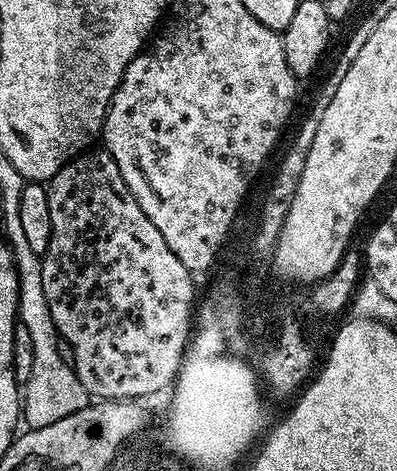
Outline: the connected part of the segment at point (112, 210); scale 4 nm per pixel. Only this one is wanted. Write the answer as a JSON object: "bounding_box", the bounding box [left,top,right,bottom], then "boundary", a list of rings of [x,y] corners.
{"bounding_box":[42,151,194,401],"boundary":[[[85,151],[79,157],[73,157],[52,176],[46,188],[50,199],[50,243],[42,254],[42,288],[46,291],[46,303],[50,306],[50,319],[54,319],[54,327],[59,340],[70,347],[72,356],[70,364],[75,369],[82,387],[96,399],[109,401],[126,401],[129,399],[144,399],[152,397],[169,388],[179,371],[180,360],[183,359],[184,348],[188,346],[190,334],[193,332],[194,297],[192,299],[193,274],[166,247],[166,239],[158,232],[158,227],[146,219],[146,211],[138,207],[134,195],[130,195],[130,187],[126,187],[124,177],[118,171],[118,163],[106,151]]]}

